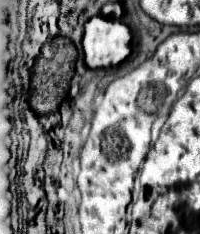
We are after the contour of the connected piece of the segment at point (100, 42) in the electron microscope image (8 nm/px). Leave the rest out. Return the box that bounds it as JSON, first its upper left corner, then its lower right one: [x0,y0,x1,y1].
[84,16,132,68]

